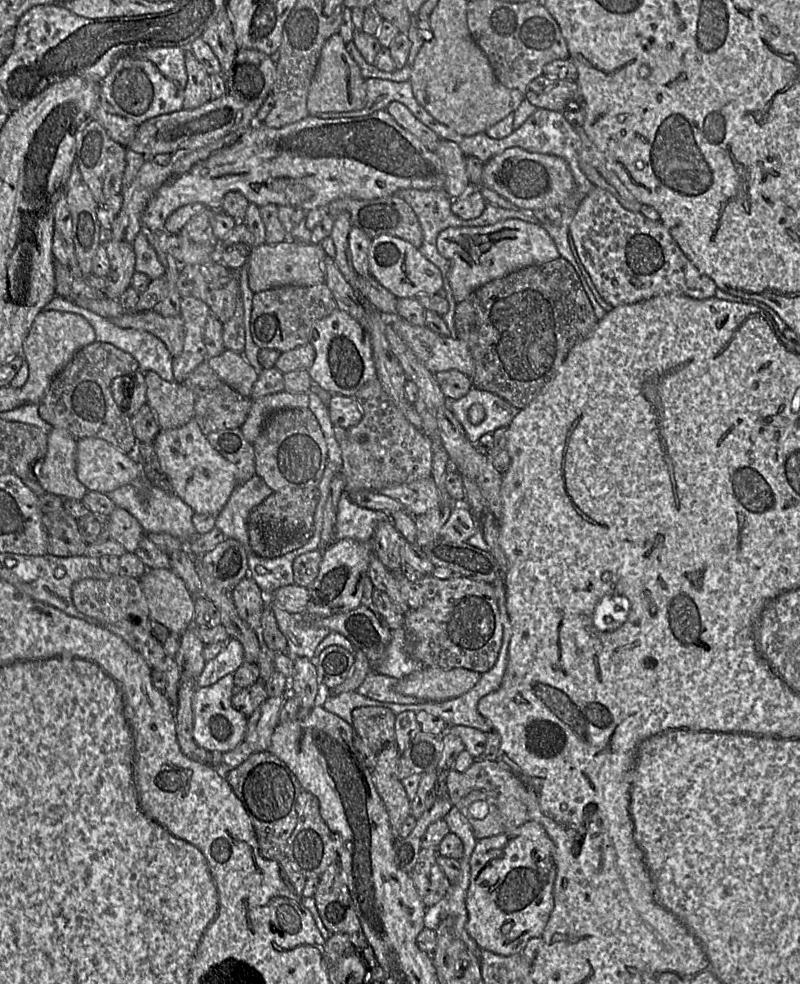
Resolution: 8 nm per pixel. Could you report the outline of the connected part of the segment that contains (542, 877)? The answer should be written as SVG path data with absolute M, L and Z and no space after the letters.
M529 820L520 827L477 841L470 858L470 883L466 895L466 931L481 950L502 956L522 953L533 937L542 937L554 908L557 875L555 846L544 827Z

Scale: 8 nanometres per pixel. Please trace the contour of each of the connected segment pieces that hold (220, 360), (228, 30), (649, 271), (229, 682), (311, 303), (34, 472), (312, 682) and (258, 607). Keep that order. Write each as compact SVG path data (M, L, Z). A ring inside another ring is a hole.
M225 349L220 355L207 358L206 362L217 376L239 394L250 397L259 373L242 354Z
M226 6L218 12L200 38L211 47L223 72L228 70L235 59L238 47L234 39L231 17Z
M594 186L581 201L569 226L569 233L576 256L597 293L613 308L667 294L704 300L713 297L716 293L715 282L688 260L660 221L652 221L640 212L625 209L611 193L604 189Z
M228 674L216 683L198 687L192 696L192 735L195 743L211 752L212 754L223 754L234 749L245 738L247 729L247 717L236 710L231 698L236 691L232 674Z
M323 282L313 286L283 286L254 293L249 329L260 349L289 351L310 343L314 325L337 308L335 299Z
M53 427L47 434L47 452L42 460L37 463L33 461L30 465L29 478L44 489L46 493L56 494L66 499L73 499L81 501L85 494L88 492L87 488L78 480L76 475L76 442L77 439L71 435L68 431L62 428Z
M294 657L294 671L290 679L293 695L297 696L304 709L310 711L315 706L319 690L319 680L316 667L306 657Z
M246 576L230 592L239 617L255 631L259 643L263 641L261 616L265 603L263 593L255 581Z

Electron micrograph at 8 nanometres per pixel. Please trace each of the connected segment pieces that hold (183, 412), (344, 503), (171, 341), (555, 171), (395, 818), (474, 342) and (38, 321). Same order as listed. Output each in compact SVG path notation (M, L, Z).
M153 371L144 372L146 391L146 405L148 405L156 422L162 430L180 427L186 424L194 415L194 394L182 382L163 380Z
M343 492L338 501L332 542L346 538L359 542L372 542L377 526L389 515L386 512L358 506L346 492Z
M150 310L141 313L127 312L109 320L120 328L143 330L153 334L163 341L173 357L178 356L183 350L185 327L180 315L163 317Z
M512 147L483 164L479 186L490 189L519 210L535 211L547 207L561 209L573 194L574 179L563 158Z
M388 745L377 752L377 762L371 769L372 781L388 812L394 838L403 822L410 815L411 800L398 777L398 759L400 752L395 745Z
M561 257L487 282L457 303L454 315L457 339L467 344L474 362L472 386L499 396L519 410L529 405L551 382L569 351L598 321L576 269Z
M43 309L36 316L21 351L21 356L29 370L27 381L20 387L23 403L38 404L53 378L69 363L74 354L95 341L93 327L81 315Z

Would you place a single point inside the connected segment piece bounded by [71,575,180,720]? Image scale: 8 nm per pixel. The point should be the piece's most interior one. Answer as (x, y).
(119, 600)

